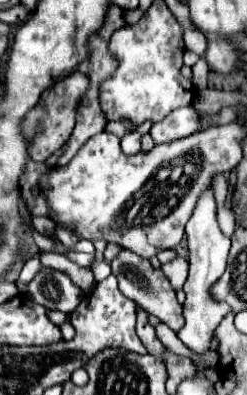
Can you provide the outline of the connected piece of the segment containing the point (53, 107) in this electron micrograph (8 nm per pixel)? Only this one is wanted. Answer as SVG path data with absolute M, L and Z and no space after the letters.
M79 71L71 73L69 77L65 77L65 81L59 81L57 85L53 85L49 93L45 93L45 113L29 113L29 117L25 117L25 129L29 129L29 133L33 133L33 129L43 131L43 133L37 133L37 141L33 141L33 149L29 149L29 155L33 161L45 163L59 147L65 145L65 141L69 139L75 127L77 105L81 101L81 95L87 89L89 89L89 77L85 77Z

